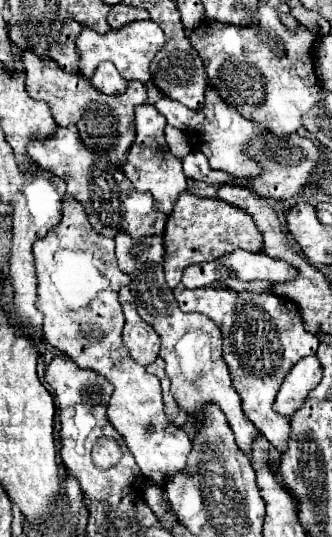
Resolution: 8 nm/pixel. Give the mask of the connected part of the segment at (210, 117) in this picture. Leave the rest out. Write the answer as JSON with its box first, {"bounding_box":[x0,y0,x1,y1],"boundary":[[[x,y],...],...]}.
{"bounding_box":[154,84,260,178],"boundary":[[[210,84],[206,90],[202,110],[190,110],[166,96],[162,96],[154,106],[158,108],[160,114],[166,116],[170,126],[182,130],[188,136],[188,142],[194,150],[200,150],[208,158],[208,164],[212,170],[224,170],[232,176],[246,176],[246,178],[254,178],[260,174],[258,162],[248,160],[248,156],[244,154],[244,148],[250,144],[250,140],[256,134],[256,124],[246,120],[232,104],[222,100],[220,94]]]}

